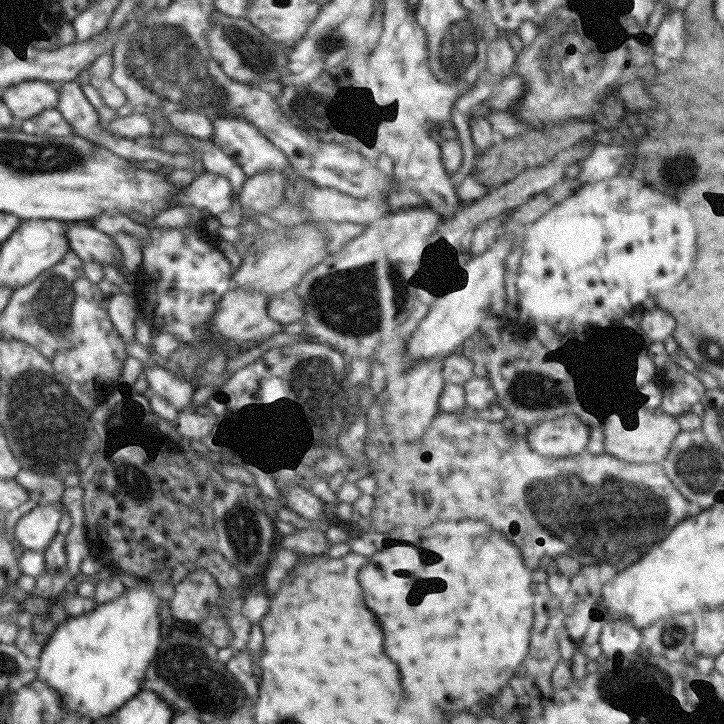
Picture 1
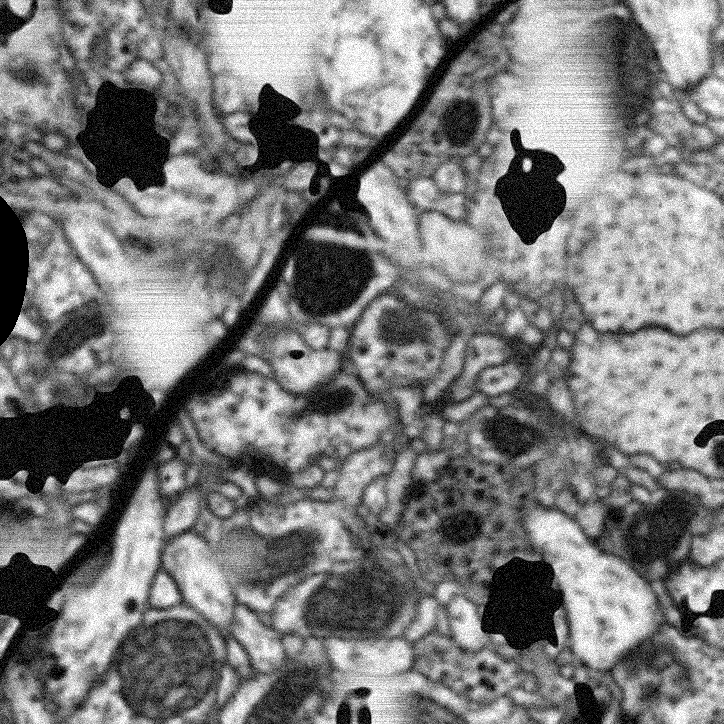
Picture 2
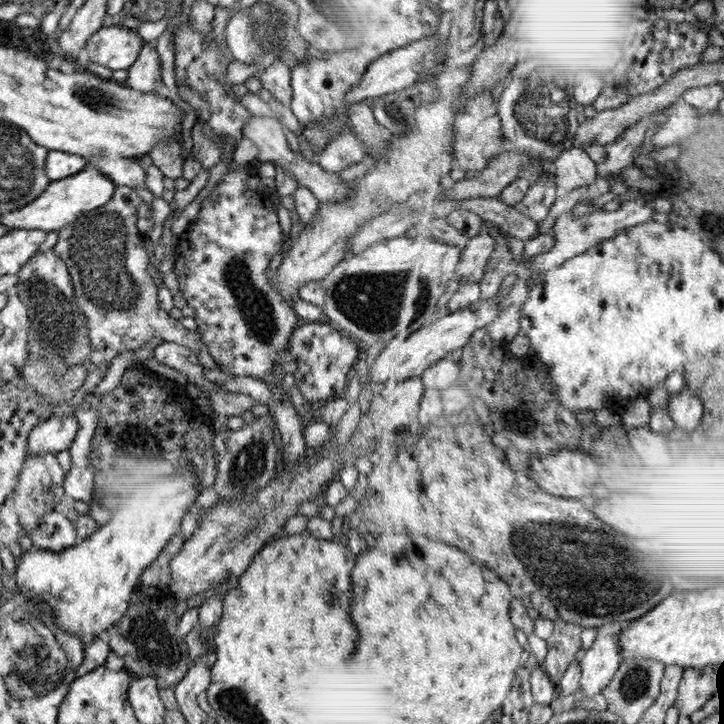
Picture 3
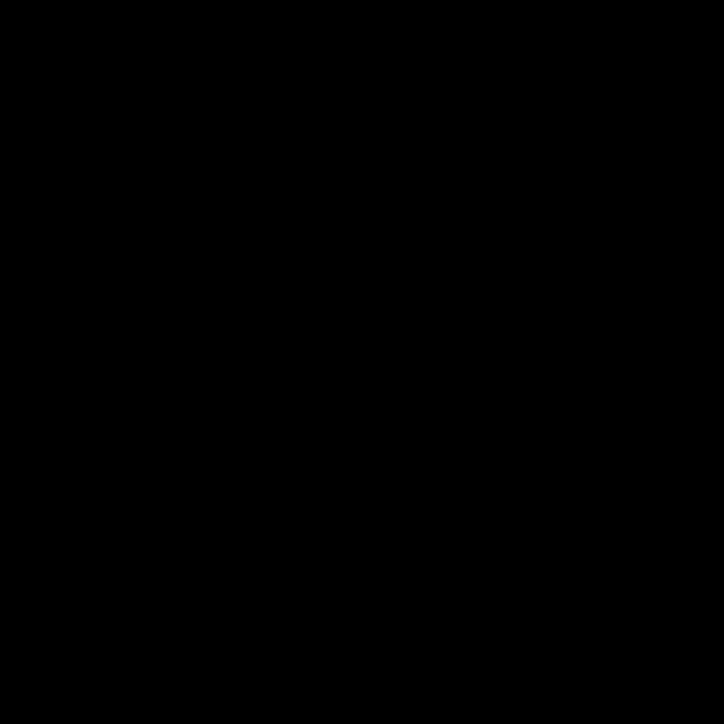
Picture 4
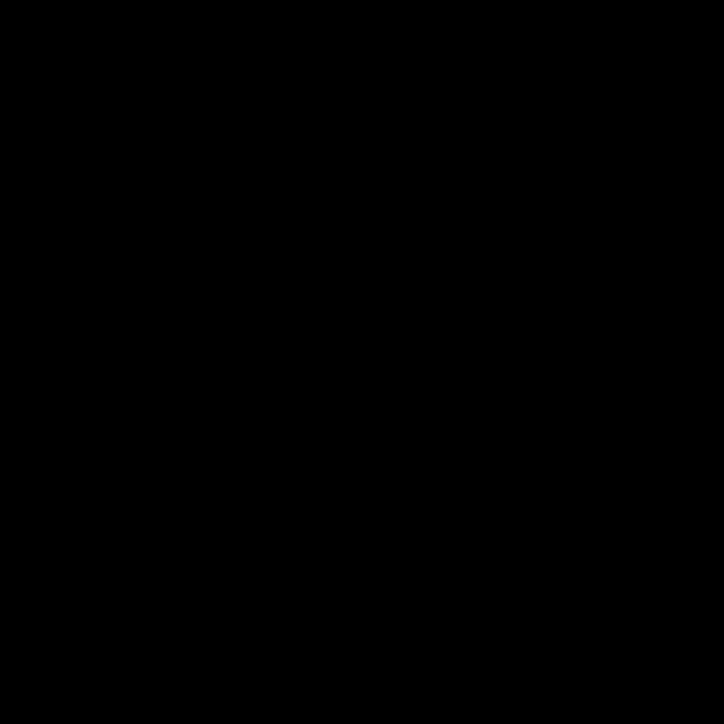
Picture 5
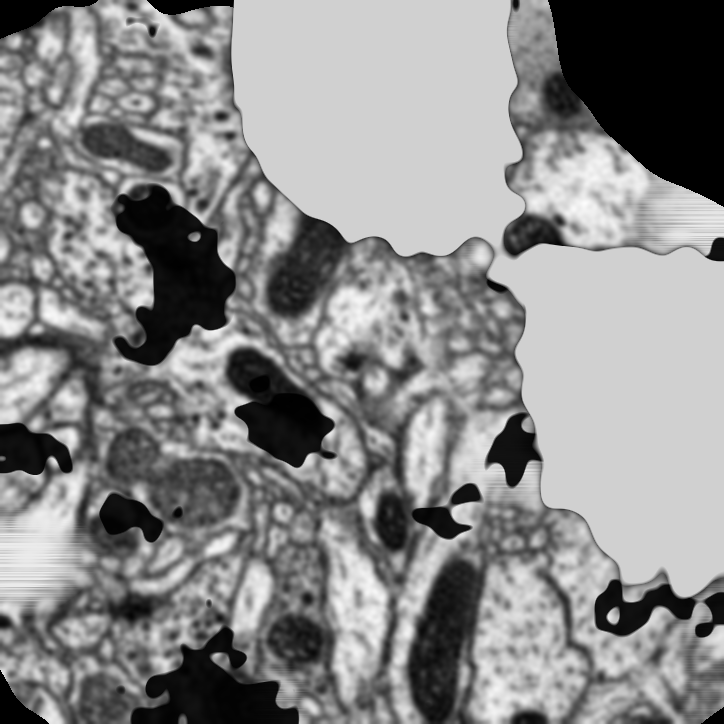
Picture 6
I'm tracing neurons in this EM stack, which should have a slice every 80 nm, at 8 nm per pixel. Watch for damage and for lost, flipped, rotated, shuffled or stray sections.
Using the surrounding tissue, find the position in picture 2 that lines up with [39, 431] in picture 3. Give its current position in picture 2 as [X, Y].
[457, 625]

